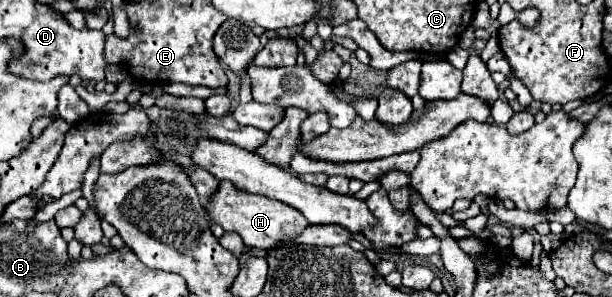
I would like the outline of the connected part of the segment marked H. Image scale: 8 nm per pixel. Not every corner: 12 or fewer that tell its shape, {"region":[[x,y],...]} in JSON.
{"region":[[223,180],[209,218],[271,250],[309,226],[285,202]]}

